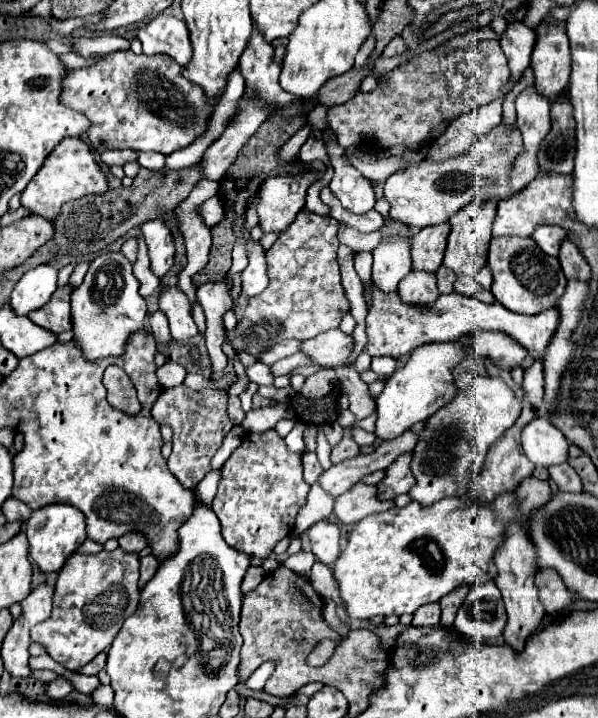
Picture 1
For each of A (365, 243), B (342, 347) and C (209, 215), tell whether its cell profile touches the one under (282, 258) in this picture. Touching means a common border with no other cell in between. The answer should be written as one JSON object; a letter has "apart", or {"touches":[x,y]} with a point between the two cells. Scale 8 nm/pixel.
{"A":{"touches":[338,235]},"B":{"touches":[319,333]},"C":"apart"}

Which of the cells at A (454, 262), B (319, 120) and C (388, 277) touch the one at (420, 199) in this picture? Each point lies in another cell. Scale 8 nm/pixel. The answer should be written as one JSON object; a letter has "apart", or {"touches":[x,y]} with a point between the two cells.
{"A":{"touches":[471,201]},"B":"apart","C":{"touches":[402,224]}}

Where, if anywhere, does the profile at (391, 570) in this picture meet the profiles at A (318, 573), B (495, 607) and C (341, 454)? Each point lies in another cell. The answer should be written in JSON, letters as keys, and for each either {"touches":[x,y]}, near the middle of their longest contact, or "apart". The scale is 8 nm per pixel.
{"A":{"touches":[337,585]},"B":{"touches":[482,583]},"C":"apart"}

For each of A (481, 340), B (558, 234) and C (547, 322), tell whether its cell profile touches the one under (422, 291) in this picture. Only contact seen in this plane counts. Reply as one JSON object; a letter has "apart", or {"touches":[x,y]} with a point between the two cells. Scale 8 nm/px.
{"A":"apart","B":"apart","C":{"touches":[415,305]}}

